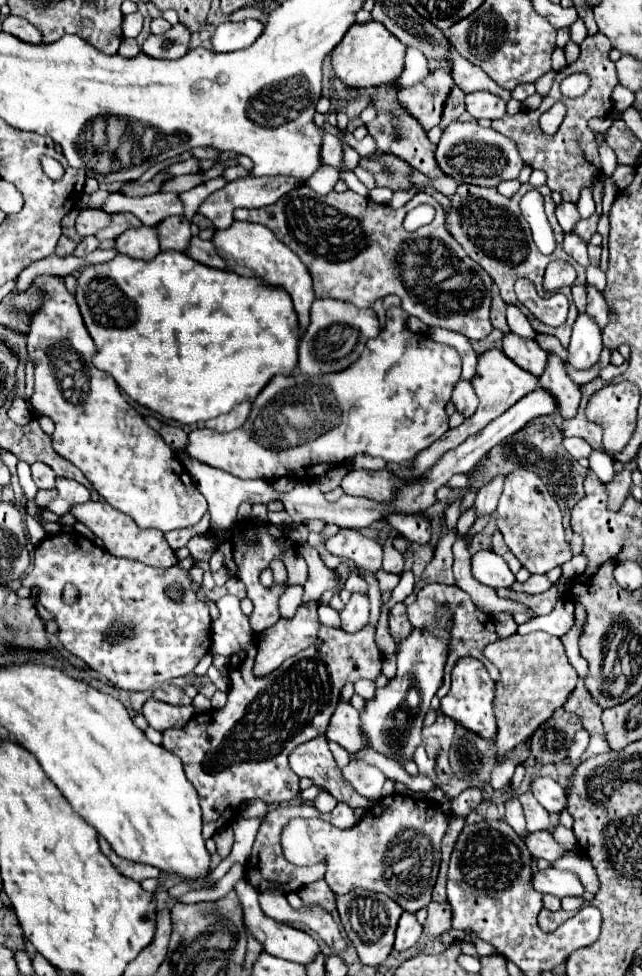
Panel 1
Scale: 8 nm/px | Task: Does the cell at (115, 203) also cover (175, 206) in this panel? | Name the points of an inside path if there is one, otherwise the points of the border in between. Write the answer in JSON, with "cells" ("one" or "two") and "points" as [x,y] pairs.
{"cells":"one","points":[[145,203]]}

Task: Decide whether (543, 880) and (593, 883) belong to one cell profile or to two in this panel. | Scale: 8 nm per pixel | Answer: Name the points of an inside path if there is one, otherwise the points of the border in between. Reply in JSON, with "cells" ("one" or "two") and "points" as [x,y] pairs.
{"cells":"two","points":[[551,867],[556,868],[557,870],[572,872],[573,874],[576,874],[578,876],[578,879],[580,880],[580,883],[583,885],[584,891]]}

